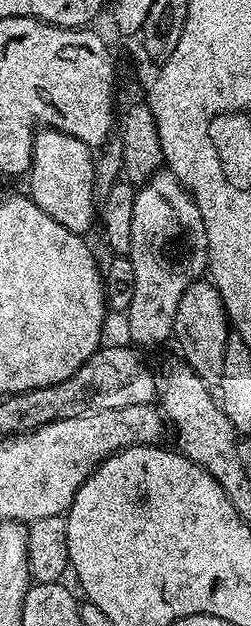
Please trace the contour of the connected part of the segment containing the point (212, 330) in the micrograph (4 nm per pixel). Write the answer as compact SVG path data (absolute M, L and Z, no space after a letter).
M207 279L197 280L185 287L185 293L177 303L173 341L174 344L179 344L179 349L183 352L182 360L202 381L218 383L221 379L221 366L225 363L228 336L227 312L217 287Z

